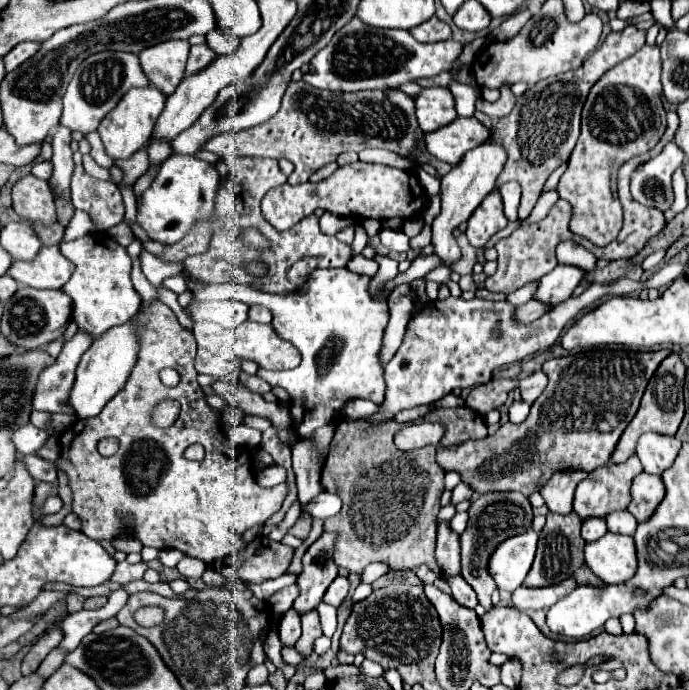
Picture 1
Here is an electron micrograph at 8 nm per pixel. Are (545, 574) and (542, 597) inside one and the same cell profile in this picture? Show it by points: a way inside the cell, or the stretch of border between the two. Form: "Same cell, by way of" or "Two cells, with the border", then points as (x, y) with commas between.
Two cells, with the border (523, 585), (530, 588), (543, 588), (553, 586), (558, 584), (558, 582), (562, 582), (562, 580), (566, 580), (566, 578), (573, 577)

